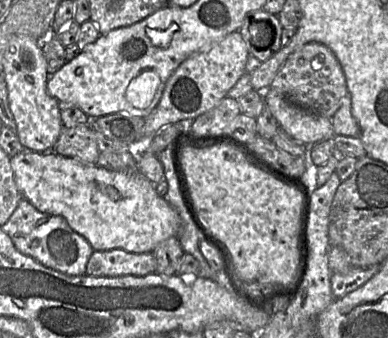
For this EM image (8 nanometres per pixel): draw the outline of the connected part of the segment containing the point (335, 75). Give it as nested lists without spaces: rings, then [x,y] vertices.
[[[318,42],[307,43],[290,54],[276,74],[270,87],[279,91],[294,104],[329,119],[338,110],[341,99],[348,94],[345,75],[339,61],[327,46]]]

